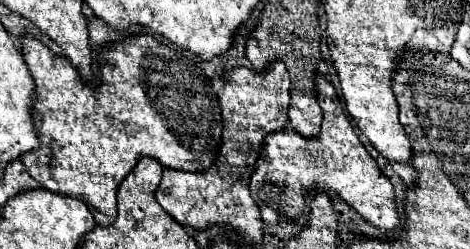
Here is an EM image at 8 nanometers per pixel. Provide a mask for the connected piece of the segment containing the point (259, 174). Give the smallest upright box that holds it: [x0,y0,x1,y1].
[251,74,401,232]

